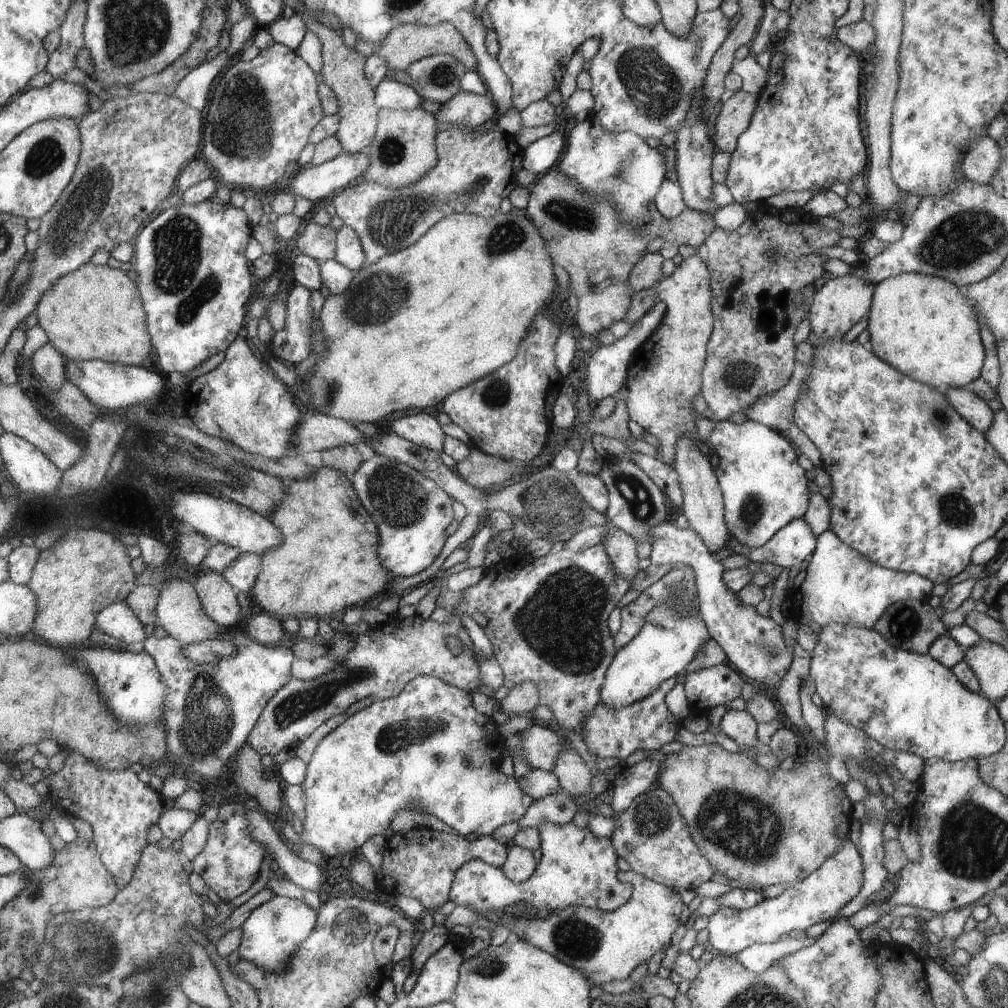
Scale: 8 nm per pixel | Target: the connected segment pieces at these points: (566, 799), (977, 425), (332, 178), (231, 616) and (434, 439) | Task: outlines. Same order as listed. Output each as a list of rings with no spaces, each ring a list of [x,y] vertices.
[[[564,790],[536,799],[526,814],[518,819],[520,827],[537,828],[546,821],[557,825],[565,825],[572,821],[574,814],[580,811],[577,802]]]
[[[948,387],[944,396],[954,407],[954,410],[976,430],[985,433],[993,421],[994,412],[988,406],[987,401],[976,396],[972,391],[965,387]]]
[[[367,150],[359,153],[342,152],[336,158],[321,165],[313,165],[304,170],[296,169],[287,190],[294,196],[302,196],[316,202],[334,191],[355,184],[371,167]]]
[[[203,570],[196,580],[197,595],[201,605],[216,624],[231,630],[240,622],[238,594],[221,573]]]
[[[426,412],[398,418],[390,424],[390,430],[422,448],[439,453],[442,452],[447,438],[437,418],[433,418]]]

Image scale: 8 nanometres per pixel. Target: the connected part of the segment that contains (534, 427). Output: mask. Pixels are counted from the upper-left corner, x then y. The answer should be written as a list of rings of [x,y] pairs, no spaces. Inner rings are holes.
[[[538,315],[513,361],[444,400],[443,412],[470,436],[473,447],[504,460],[527,462],[544,450],[550,434],[552,407],[564,383],[556,364],[554,344],[558,336],[560,328],[544,315]]]

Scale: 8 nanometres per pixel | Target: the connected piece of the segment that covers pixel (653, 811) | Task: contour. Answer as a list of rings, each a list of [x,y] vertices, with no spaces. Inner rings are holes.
[[[659,786],[638,795],[632,806],[614,818],[617,825],[610,836],[613,847],[640,876],[678,890],[692,890],[714,876],[716,869],[694,842],[676,801]]]

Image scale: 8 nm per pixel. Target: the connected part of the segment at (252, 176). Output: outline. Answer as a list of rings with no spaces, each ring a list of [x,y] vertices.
[[[276,42],[260,51],[253,60],[240,60],[230,66],[222,74],[206,108],[205,146],[202,147],[202,154],[204,160],[214,166],[217,180],[254,188],[261,196],[264,190],[276,185],[283,178],[288,164],[297,162],[302,148],[311,142],[310,132],[323,119],[316,86],[318,82],[312,66],[294,50]]]

